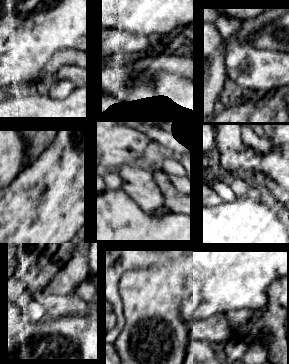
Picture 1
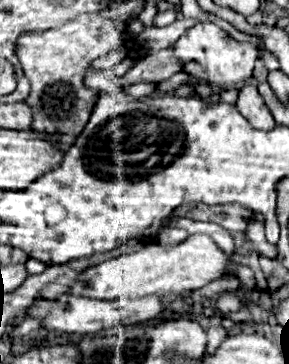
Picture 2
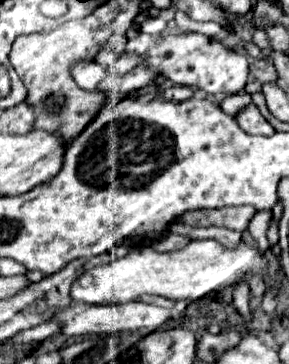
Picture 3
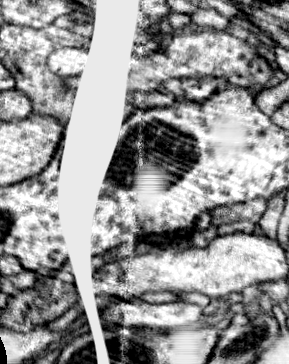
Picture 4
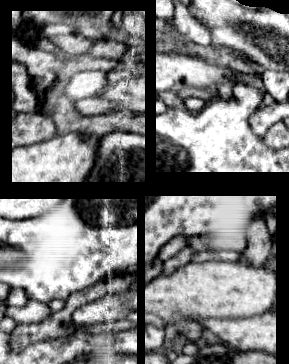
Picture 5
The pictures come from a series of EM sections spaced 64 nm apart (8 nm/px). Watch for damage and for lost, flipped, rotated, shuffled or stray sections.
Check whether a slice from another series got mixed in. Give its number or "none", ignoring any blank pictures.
none

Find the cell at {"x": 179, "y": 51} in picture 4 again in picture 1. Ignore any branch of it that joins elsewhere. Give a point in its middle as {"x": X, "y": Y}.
{"x": 103, "y": 141}

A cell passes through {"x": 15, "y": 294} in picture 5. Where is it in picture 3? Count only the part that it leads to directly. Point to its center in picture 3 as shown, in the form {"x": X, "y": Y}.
{"x": 6, "y": 267}

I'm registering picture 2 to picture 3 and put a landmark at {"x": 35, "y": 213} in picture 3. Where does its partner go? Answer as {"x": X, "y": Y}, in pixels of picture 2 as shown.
{"x": 44, "y": 206}

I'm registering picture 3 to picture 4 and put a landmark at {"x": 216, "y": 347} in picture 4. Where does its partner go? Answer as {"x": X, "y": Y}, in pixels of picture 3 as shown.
{"x": 190, "y": 350}

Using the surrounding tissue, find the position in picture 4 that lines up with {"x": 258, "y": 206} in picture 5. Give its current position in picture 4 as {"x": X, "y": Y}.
{"x": 287, "y": 168}

